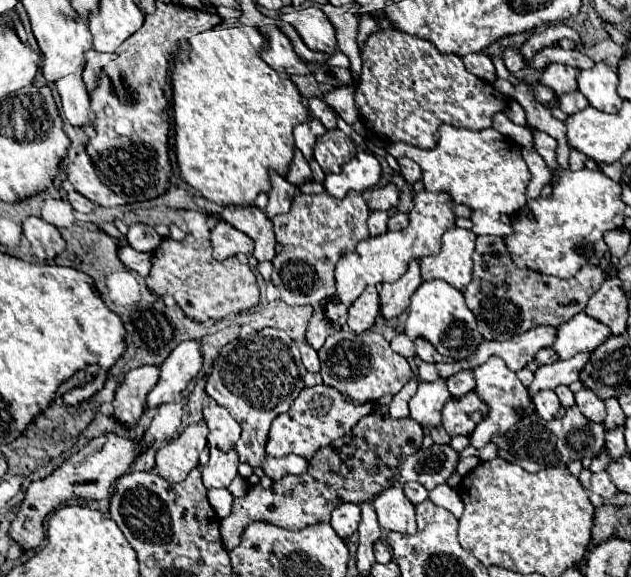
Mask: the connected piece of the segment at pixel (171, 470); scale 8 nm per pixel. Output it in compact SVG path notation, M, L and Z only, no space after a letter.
M206 422L184 428L170 444L156 452L156 472L168 482L182 482L192 468L198 466L198 456L206 446Z

